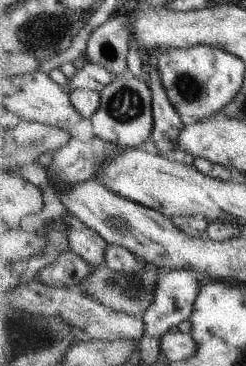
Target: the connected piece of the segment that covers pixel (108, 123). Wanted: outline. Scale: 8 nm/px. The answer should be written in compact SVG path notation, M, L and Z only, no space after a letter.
M125 74L102 92L102 105L91 119L95 136L120 147L137 149L152 138L155 128L154 94L147 77Z

